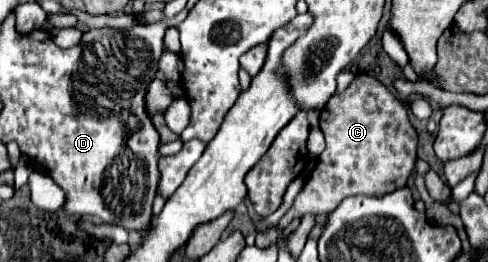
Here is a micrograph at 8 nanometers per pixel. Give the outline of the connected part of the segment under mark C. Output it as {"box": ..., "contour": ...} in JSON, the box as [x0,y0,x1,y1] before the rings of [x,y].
{"box":[284,74,418,222],"contour":[[[358,74],[352,84],[320,112],[320,130],[326,136],[326,150],[318,156],[294,206],[284,214],[284,222],[304,214],[328,214],[348,196],[380,198],[406,186],[416,166],[418,132],[408,120],[408,108],[378,78]]]}

